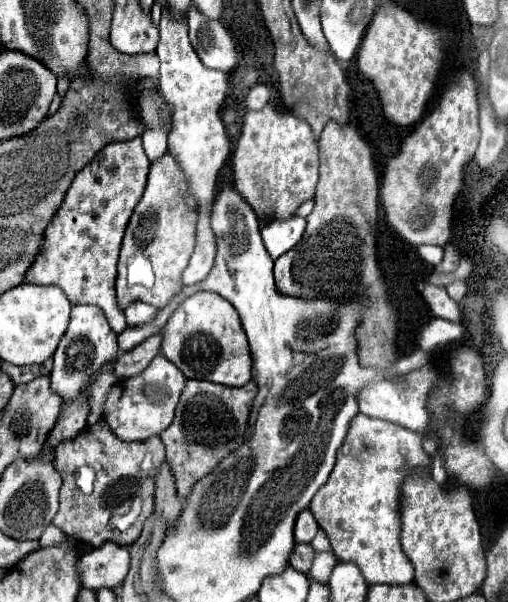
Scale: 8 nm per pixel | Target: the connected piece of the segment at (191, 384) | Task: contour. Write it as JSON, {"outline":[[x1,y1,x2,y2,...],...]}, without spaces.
{"outline":[[188,380,180,396,174,422,160,434,166,446,166,460,176,476,176,488,182,498,188,498,192,484,202,476,212,472,218,462,222,462,230,452,242,446,248,430,248,418,252,412,254,396,258,394,258,384,250,380,246,386,230,388,214,382]]}

